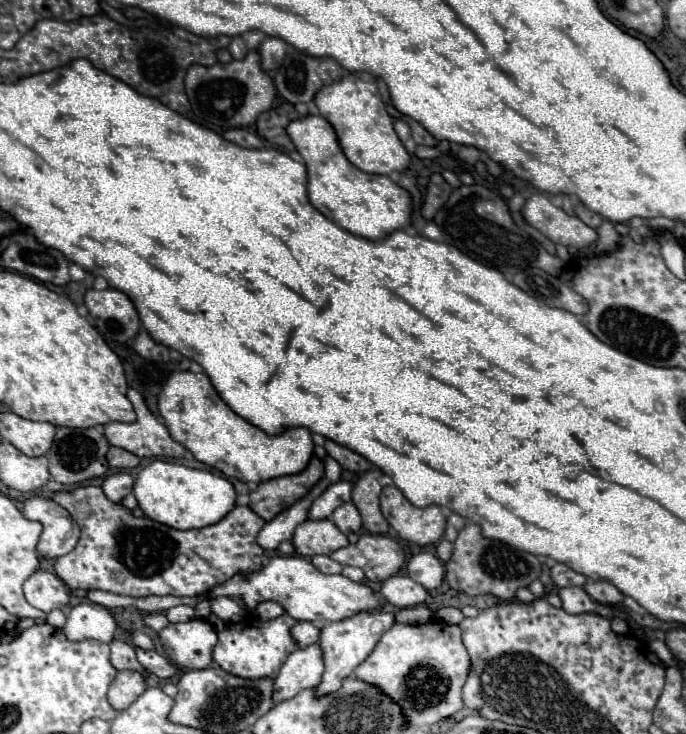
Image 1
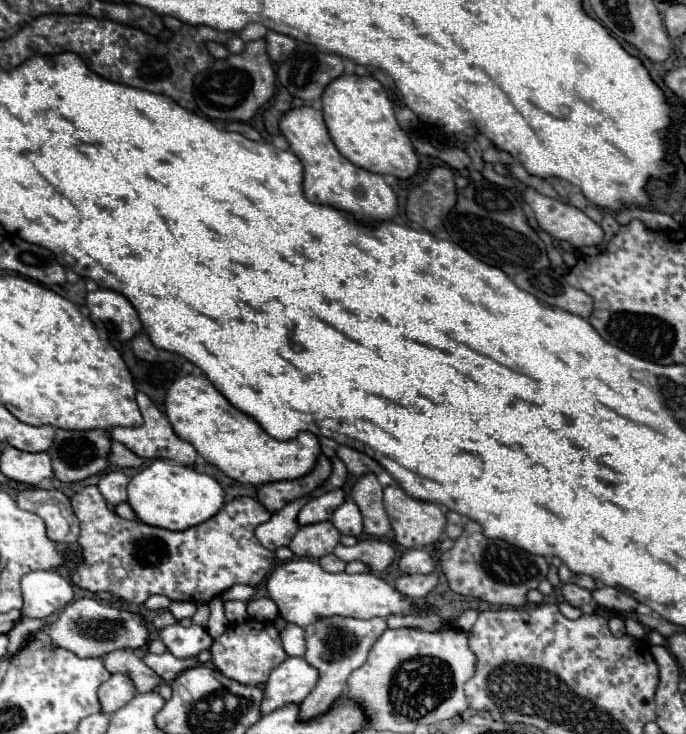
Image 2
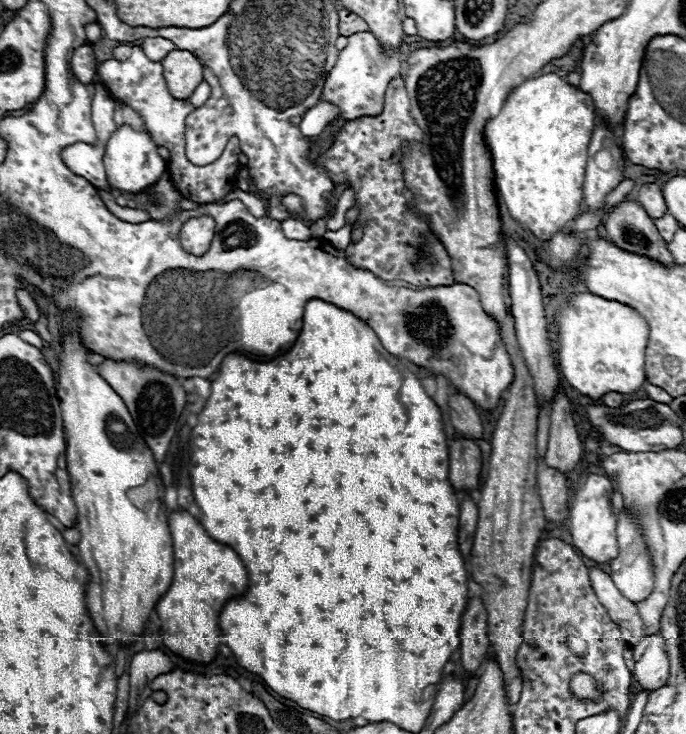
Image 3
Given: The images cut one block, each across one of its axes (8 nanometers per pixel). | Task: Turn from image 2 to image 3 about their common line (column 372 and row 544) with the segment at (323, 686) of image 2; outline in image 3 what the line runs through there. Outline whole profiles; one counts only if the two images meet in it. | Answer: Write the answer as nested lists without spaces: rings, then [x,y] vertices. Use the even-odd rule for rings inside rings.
[[[624,510],[618,518],[618,556],[610,562],[610,576],[616,588],[634,604],[650,596],[654,588],[652,564],[636,522]]]

